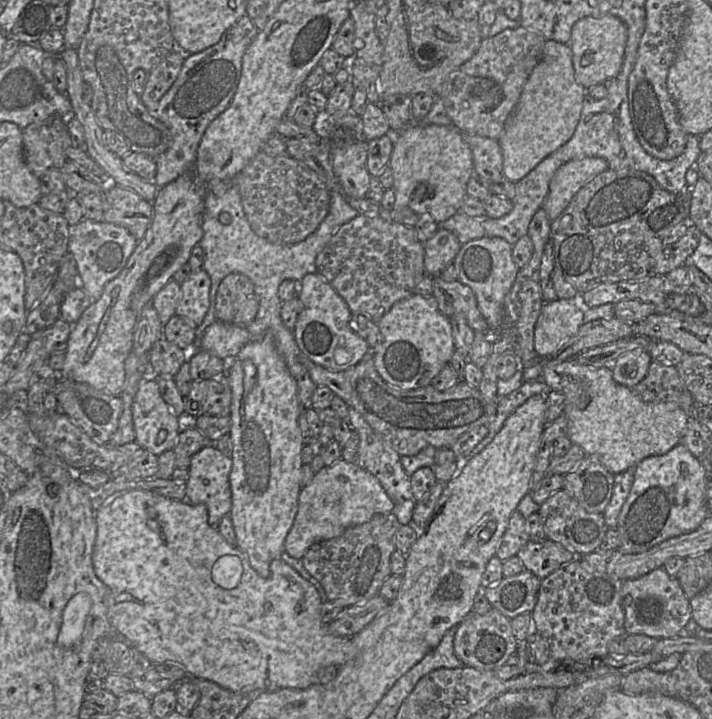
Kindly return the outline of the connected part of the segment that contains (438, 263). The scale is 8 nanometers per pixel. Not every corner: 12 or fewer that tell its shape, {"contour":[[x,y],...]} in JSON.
{"contour":[[438,229],[424,243],[425,274],[440,276],[461,246]]}

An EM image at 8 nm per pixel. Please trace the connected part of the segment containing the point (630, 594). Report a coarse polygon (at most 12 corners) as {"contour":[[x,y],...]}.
{"contour":[[657,568],[621,588],[626,635],[682,635],[690,599]]}

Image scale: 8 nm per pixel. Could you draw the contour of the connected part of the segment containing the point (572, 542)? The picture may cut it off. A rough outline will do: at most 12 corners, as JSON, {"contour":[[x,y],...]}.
{"contour":[[564,489],[538,511],[546,538],[576,556],[609,529]]}

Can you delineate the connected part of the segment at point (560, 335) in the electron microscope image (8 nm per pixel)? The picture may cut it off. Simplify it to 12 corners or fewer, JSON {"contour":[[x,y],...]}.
{"contour":[[578,299],[544,303],[534,348],[548,357],[584,323]]}

